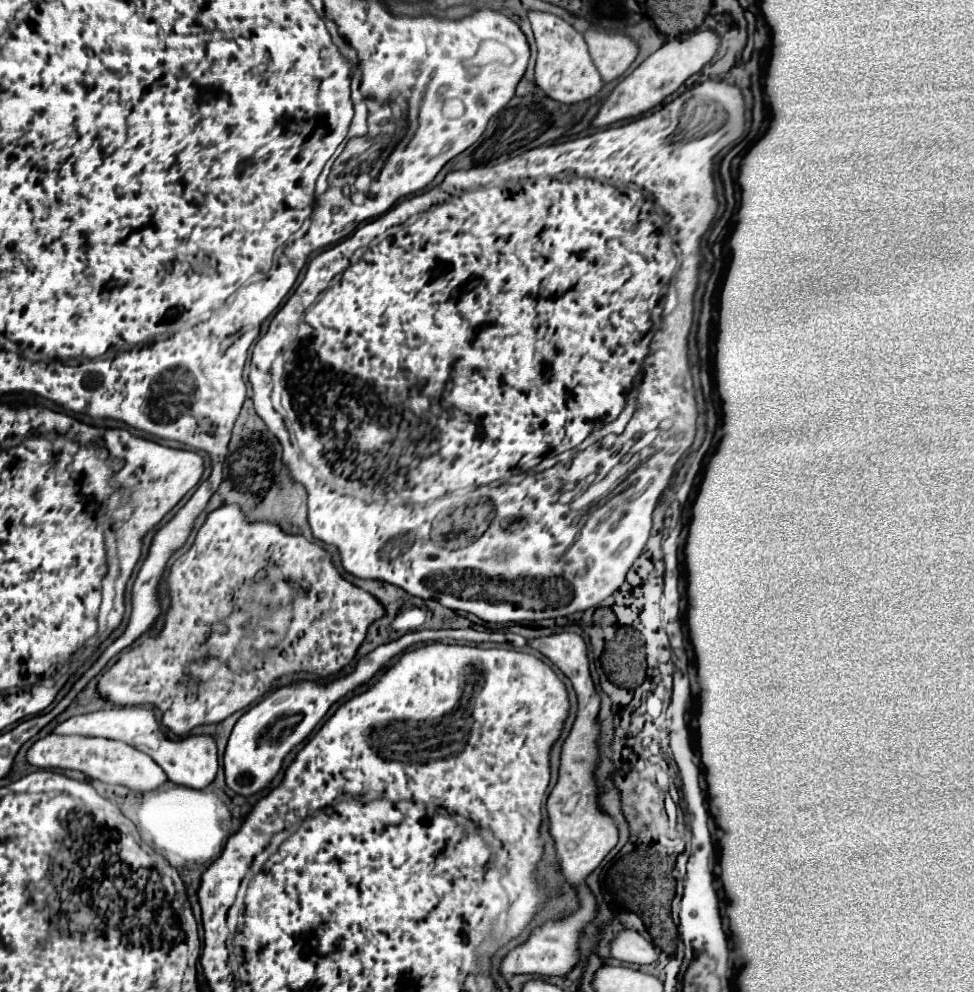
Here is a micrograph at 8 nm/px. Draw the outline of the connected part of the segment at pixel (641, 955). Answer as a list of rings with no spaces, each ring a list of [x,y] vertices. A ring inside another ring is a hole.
[[[623,930],[611,944],[613,958],[629,964],[653,964],[659,960],[659,950],[635,930]]]

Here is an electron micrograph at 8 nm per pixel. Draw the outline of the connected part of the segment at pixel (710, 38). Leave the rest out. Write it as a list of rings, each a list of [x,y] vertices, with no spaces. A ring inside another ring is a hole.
[[[695,30],[681,38],[675,38],[667,42],[661,50],[651,54],[645,62],[641,62],[629,76],[625,76],[619,86],[613,90],[613,94],[603,102],[599,114],[593,120],[593,126],[603,128],[621,120],[637,118],[645,112],[649,112],[653,106],[661,104],[669,94],[677,92],[685,80],[693,74],[697,74],[705,64],[711,62],[711,58],[717,54],[721,44],[721,36],[715,30]]]

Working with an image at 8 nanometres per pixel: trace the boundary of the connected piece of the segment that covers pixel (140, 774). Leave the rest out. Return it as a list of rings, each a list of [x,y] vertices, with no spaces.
[[[49,734],[41,740],[37,740],[29,752],[27,752],[29,764],[37,768],[59,768],[59,770],[77,770],[83,772],[89,778],[97,778],[107,784],[121,784],[127,786],[133,792],[149,792],[159,788],[163,782],[167,782],[165,772],[153,764],[149,756],[135,750],[133,746],[119,742],[119,740],[107,740],[107,738],[91,738],[81,734],[71,736],[59,736]]]

